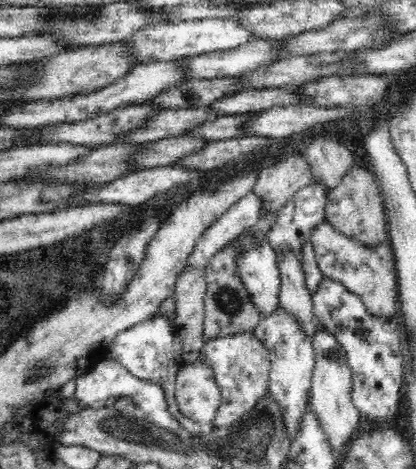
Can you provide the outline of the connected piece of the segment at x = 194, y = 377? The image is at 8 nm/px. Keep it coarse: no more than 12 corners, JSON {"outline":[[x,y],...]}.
{"outline":[[184,362],[176,376],[177,413],[213,425],[222,403],[213,369]]}

